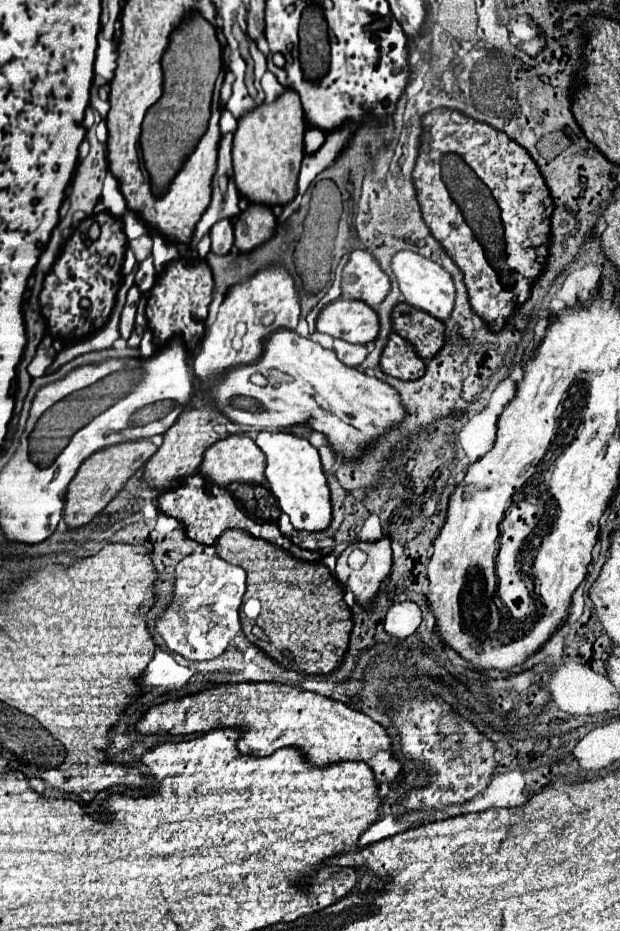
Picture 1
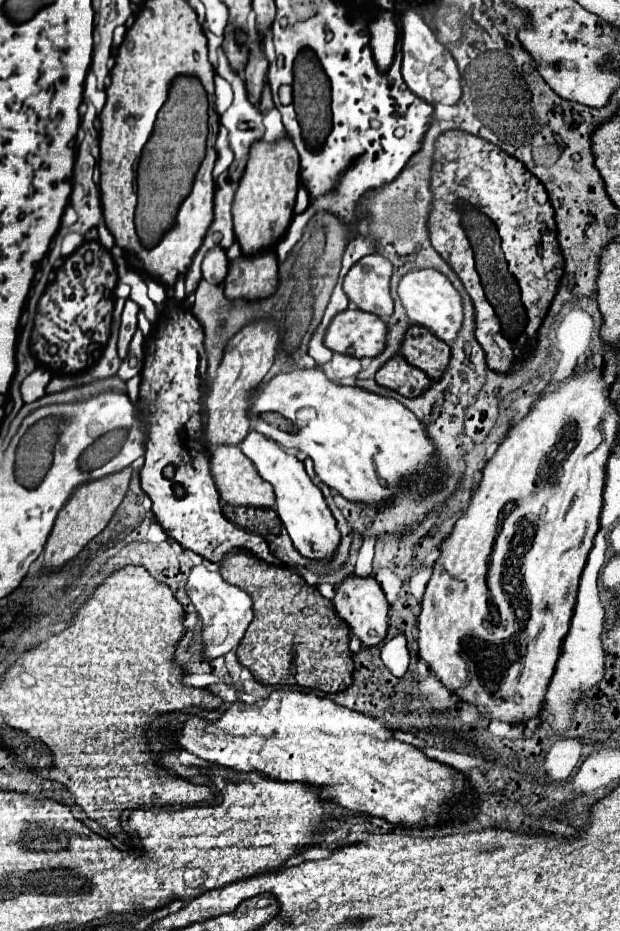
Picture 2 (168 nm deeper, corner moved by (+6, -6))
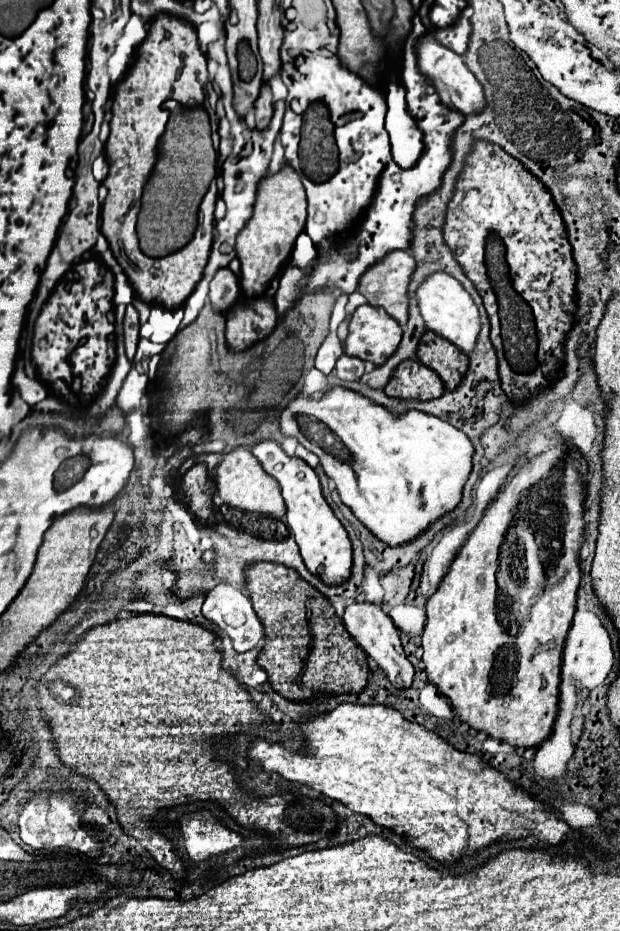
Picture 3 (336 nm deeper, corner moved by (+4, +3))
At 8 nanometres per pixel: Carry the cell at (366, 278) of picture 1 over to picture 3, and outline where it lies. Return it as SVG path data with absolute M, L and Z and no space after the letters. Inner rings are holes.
M397 250L385 256L379 264L369 268L359 282L359 292L371 306L381 306L401 326L409 318L409 282L415 272L411 254Z

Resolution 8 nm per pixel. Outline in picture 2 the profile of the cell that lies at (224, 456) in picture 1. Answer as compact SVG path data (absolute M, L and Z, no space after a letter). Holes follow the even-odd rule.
M219 445L211 449L209 467L211 467L213 481L217 485L217 491L225 503L245 505L245 507L273 507L275 505L275 495L271 485L259 477L253 461L237 445Z

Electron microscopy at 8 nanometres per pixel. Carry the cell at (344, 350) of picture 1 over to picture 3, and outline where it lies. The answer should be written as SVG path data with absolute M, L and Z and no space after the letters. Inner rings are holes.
M343 354L343 356L337 360L335 370L337 370L337 376L339 376L341 380L359 380L359 378L363 376L363 372L365 372L365 364L363 364L363 360L349 358L349 356Z

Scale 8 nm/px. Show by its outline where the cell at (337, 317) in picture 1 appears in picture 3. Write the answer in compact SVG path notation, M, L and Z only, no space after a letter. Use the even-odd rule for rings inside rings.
M363 304L355 310L349 322L345 354L381 366L397 350L401 334L403 330L397 320L391 318L383 308Z

